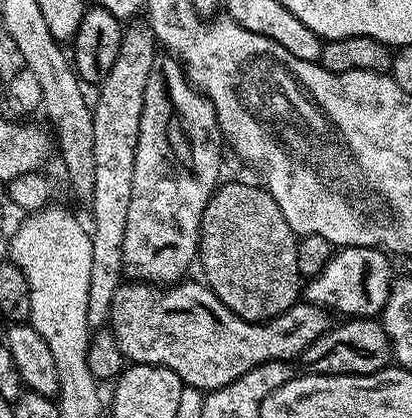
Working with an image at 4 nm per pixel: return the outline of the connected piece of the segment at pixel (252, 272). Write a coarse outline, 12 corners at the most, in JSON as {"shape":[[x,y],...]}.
{"shape":[[265,186],[202,214],[206,286],[249,323],[299,302],[299,236]]}

